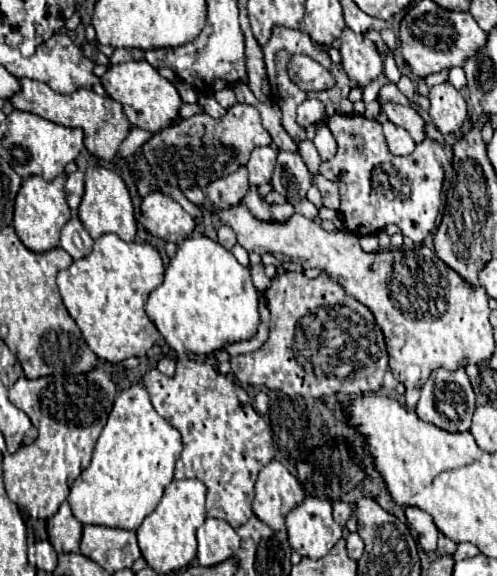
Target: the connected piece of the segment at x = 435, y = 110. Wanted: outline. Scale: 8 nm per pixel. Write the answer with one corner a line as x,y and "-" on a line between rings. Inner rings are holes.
442,82
430,88
430,118
434,122
434,126
442,132
442,134
456,134
460,132
464,120
468,118
466,112
466,100
462,98
462,94
450,84
450,82

